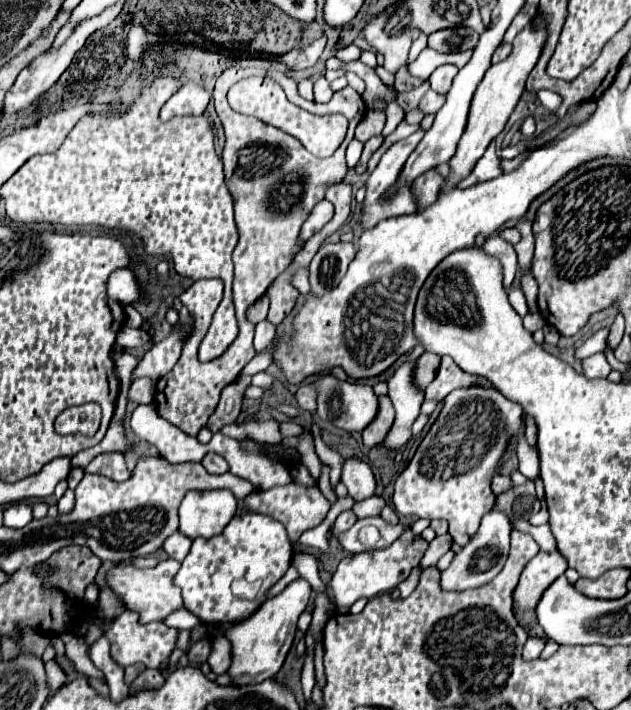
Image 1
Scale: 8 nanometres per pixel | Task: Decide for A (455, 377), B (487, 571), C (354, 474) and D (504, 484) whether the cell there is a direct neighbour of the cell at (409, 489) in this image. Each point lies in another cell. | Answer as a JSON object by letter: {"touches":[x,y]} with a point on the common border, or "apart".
{"A":{"touches":[459,388]},"B":{"touches":[478,527]},"C":"apart","D":{"touches":[490,484]}}

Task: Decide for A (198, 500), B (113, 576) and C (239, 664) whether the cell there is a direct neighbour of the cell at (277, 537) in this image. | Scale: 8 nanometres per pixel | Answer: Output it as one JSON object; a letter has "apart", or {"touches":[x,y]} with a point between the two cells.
{"A":{"touches":[217,534]},"B":{"touches":[178,585]},"C":{"touches":[251,614]}}

